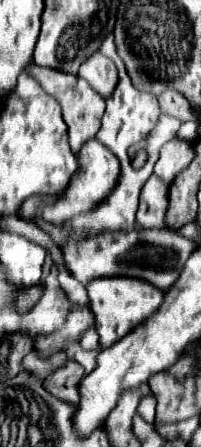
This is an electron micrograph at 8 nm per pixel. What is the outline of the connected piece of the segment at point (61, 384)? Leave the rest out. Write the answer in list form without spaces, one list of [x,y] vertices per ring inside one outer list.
[[[68,360],[62,368],[58,368],[52,376],[48,376],[44,380],[44,388],[48,392],[54,392],[54,396],[64,398],[64,400],[72,400],[74,404],[78,404],[80,394],[78,394],[78,386],[84,378],[84,368],[82,364],[78,364],[76,360]]]

